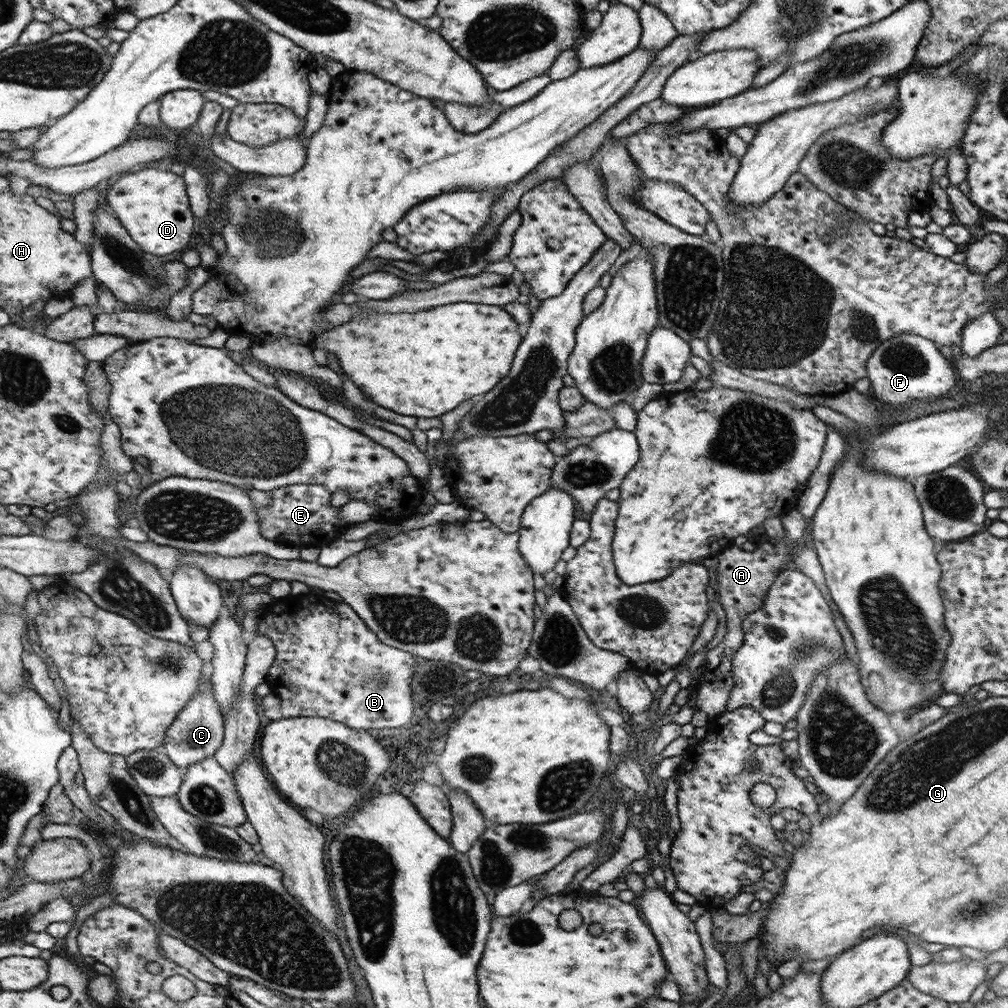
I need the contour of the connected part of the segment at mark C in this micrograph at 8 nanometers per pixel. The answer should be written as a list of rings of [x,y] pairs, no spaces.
[[[204,676],[200,690],[195,692],[193,698],[186,703],[186,708],[178,714],[178,718],[165,734],[164,744],[162,744],[162,750],[180,768],[186,770],[191,764],[196,764],[200,760],[215,755],[222,746],[222,738],[225,738],[225,726],[222,726],[222,713],[218,704],[218,700],[215,699],[215,692],[212,691],[210,678]]]

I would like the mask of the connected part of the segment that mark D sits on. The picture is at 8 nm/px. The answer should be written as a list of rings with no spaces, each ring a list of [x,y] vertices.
[[[148,166],[120,178],[106,193],[108,205],[144,252],[166,256],[188,246],[194,228],[194,213],[190,210],[182,176]]]

